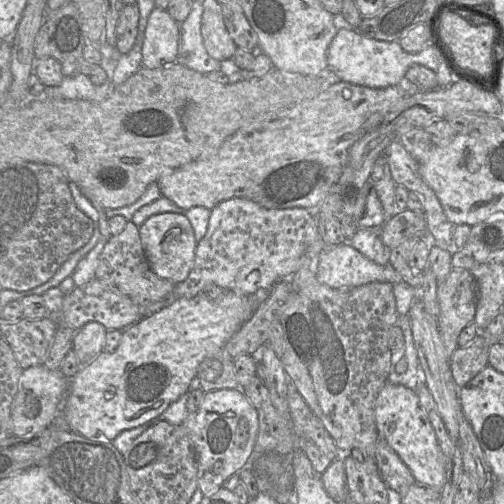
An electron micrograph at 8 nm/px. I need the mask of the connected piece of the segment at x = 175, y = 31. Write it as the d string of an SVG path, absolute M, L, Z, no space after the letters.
M154 8L145 30L142 47L142 67L161 68L177 62L180 24L167 9Z

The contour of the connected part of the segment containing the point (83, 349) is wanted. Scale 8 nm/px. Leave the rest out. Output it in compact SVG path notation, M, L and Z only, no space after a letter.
M91 321L75 332L72 349L81 366L92 362L102 351L107 329L99 322Z

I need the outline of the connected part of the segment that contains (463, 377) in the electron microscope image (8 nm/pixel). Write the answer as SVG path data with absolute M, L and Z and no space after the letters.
M479 334L468 345L454 350L450 357L450 367L453 379L459 387L466 385L488 366L490 346L490 342Z

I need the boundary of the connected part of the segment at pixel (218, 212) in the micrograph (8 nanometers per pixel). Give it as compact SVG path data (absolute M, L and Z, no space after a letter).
M242 197L222 201L211 209L207 231L197 242L194 265L188 277L176 283L171 294L172 301L179 297L195 297L212 283L241 295L255 294L259 288L271 289L279 280L292 276L307 248L319 235L315 213L305 208L268 209Z

